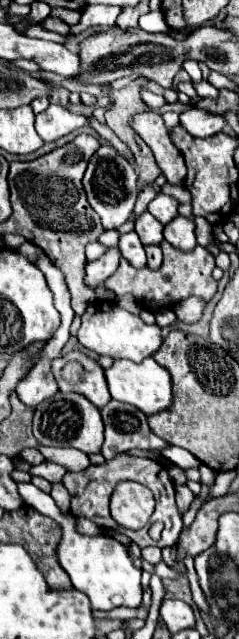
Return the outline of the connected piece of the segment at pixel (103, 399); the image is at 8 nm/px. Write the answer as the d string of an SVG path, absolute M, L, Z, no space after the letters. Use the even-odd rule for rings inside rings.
M70 352L62 358L56 358L52 362L52 372L58 380L58 386L62 392L78 392L82 396L86 396L94 406L102 408L110 402L110 394L108 394L108 386L106 386L106 378L104 378L104 370L98 366L96 360L84 356L82 352ZM68 362L80 362L84 368L84 380L80 384L68 384L62 380L60 370L68 364Z

